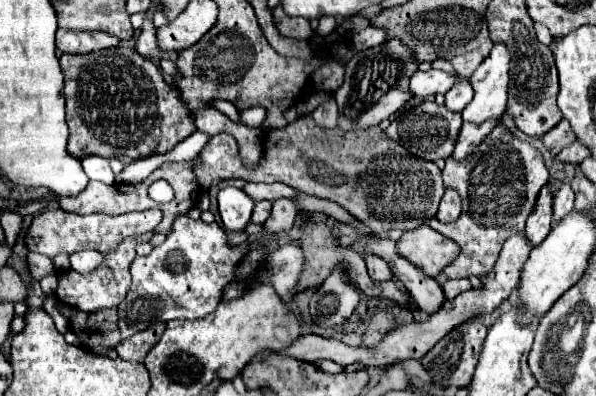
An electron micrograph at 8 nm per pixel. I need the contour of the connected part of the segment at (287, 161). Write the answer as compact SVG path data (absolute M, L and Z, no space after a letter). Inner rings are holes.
M304 116L280 132L268 132L258 170L246 170L242 166L238 144L232 136L208 142L202 148L202 166L196 170L196 176L204 190L230 178L268 184L284 182L298 192L340 204L376 234L428 224L436 216L444 196L442 172L436 162L412 156L378 126L352 132L326 130L312 116Z

